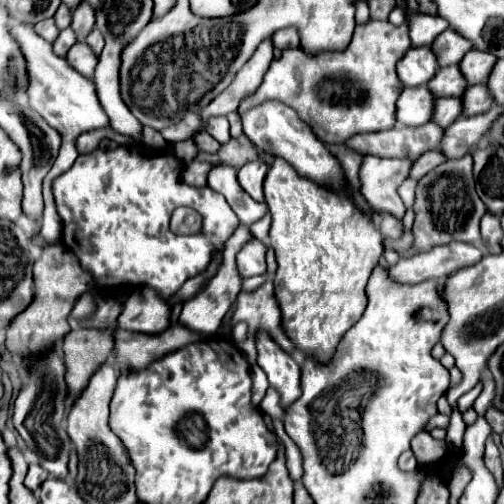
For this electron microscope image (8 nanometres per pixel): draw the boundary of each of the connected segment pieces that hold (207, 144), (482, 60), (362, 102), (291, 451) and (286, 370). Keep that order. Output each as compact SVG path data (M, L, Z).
M199 131L199 133L193 137L193 141L195 141L195 145L197 145L199 151L207 151L207 153L217 153L219 147L221 147L207 131Z
M471 49L461 59L459 67L461 67L461 73L463 73L463 77L465 77L465 81L469 85L479 85L479 83L487 81L489 69L495 65L495 61L497 59L491 53L483 53L483 51Z
M369 21L367 25L357 25L353 39L345 51L337 53L319 53L319 55L307 55L301 49L285 49L279 59L271 61L269 71L263 77L261 87L255 91L255 95L247 97L239 105L239 113L247 113L255 105L261 105L263 101L281 101L297 111L297 115L311 125L313 133L321 137L325 143L343 143L351 135L357 133L371 133L371 131L383 131L395 127L395 101L403 89L401 81L395 73L395 63L405 55L405 51L411 47L407 25L393 27L389 21Z
M273 419L273 429L275 429L275 435L279 437L279 441L281 441L283 447L285 447L285 459L287 459L289 475L291 475L295 481L301 479L301 473L303 473L301 463L303 463L303 461L301 461L301 453L299 453L297 445L293 445L293 441L289 439L289 435L285 433L281 419Z
M265 333L257 335L257 363L267 373L269 385L279 393L281 407L289 409L301 397L301 369L291 355L281 351Z

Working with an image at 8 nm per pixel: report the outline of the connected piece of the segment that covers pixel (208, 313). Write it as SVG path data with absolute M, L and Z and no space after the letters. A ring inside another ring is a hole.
M239 225L239 227L235 229L235 233L225 241L223 263L221 263L217 275L207 283L207 287L205 287L197 297L189 299L189 301L183 305L183 311L181 311L181 315L179 315L179 321L181 321L183 327L187 327L187 329L199 333L203 339L211 339L211 337L215 337L215 335L219 333L223 315L229 311L229 307L235 303L235 299L237 299L237 295L239 295L239 291L241 291L241 281L243 281L243 279L239 277L237 267L235 267L235 255L237 255L239 249L241 249L245 243L249 243L249 241L253 241L253 235L251 235L251 231L249 231L247 227L243 227L243 225Z

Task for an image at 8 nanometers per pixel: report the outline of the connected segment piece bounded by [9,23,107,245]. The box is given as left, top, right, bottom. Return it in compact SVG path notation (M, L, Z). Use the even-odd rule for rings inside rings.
M11 23L9 33L19 43L19 49L21 49L21 53L25 57L25 63L27 63L29 105L37 113L41 113L49 121L49 125L53 125L57 131L63 133L63 143L61 143L61 149L59 149L59 157L55 159L51 171L47 173L47 177L43 181L45 211L43 211L41 237L45 239L45 243L53 245L53 243L59 243L59 239L61 239L61 219L55 211L55 201L53 201L53 195L51 195L51 181L55 177L59 177L61 173L65 173L67 169L71 169L71 165L75 163L75 159L77 159L75 139L85 131L107 127L107 117L105 117L105 111L101 109L101 105L97 101L95 85L87 77L77 73L63 57L57 57L51 49L51 43L45 41L43 37L39 37L31 23Z

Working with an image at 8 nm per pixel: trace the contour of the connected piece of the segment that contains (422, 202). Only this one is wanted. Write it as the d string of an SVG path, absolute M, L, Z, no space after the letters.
M467 153L461 159L447 159L445 163L437 165L437 169L429 171L417 183L415 193L415 223L413 223L413 247L411 253L429 251L435 245L447 245L449 241L465 241L479 245L479 221L485 215L485 205L475 191L473 179L473 157Z

